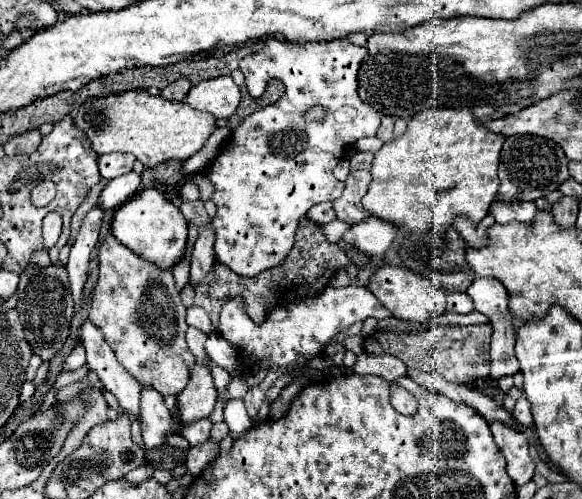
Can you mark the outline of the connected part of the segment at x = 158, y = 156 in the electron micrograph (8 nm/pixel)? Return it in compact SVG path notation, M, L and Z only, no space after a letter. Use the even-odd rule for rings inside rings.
M131 89L121 95L97 97L85 101L73 115L73 125L87 133L97 155L103 153L133 153L145 167L155 167L167 159L189 159L203 141L215 131L215 117L189 107L183 101L167 101L149 95L145 89Z

